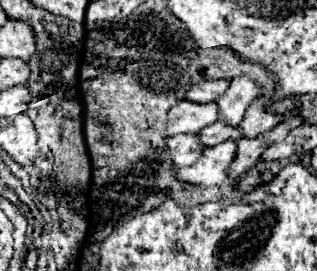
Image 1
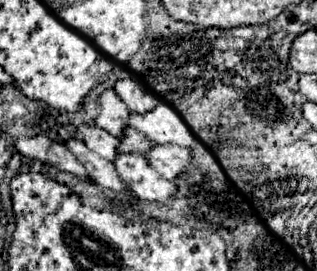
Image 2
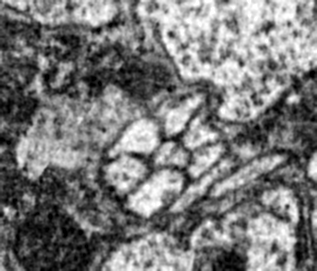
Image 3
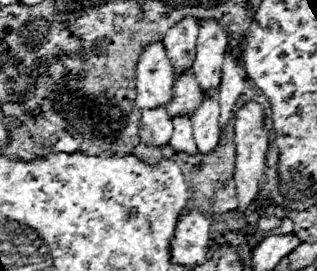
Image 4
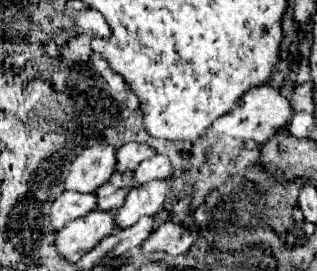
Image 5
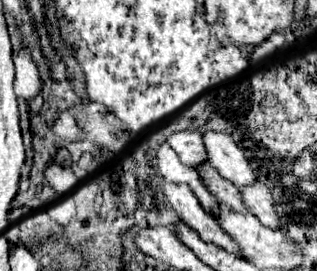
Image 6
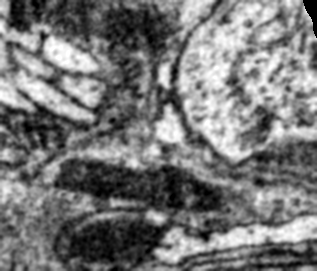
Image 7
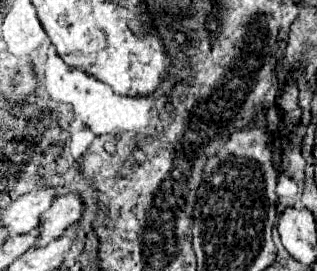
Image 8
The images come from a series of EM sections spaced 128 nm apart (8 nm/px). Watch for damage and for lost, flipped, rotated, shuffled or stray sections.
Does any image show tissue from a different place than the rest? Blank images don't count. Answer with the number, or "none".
none

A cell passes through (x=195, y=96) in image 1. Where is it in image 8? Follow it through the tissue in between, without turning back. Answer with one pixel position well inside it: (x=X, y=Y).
(x=65, y=211)

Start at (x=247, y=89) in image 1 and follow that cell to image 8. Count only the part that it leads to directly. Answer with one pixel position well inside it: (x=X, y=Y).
(x=37, y=262)

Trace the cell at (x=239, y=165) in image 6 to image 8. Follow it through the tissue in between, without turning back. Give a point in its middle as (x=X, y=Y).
(x=24, y=214)

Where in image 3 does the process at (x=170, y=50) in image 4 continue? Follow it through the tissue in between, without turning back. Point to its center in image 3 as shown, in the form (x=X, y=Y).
(x=121, y=176)

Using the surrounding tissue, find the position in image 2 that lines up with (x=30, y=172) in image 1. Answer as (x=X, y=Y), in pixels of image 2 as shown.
(x=300, y=182)

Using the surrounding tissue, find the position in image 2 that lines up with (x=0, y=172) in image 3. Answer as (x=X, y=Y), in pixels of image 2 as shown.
(x=304, y=170)

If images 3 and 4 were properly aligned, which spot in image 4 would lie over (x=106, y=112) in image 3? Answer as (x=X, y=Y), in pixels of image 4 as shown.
(x=116, y=91)

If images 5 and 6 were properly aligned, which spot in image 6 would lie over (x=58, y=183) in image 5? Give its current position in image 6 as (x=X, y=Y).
(x=246, y=162)

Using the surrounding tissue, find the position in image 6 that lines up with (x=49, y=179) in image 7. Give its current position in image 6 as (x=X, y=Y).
(x=147, y=240)

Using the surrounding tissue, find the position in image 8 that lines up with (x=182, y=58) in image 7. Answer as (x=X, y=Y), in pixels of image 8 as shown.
(x=94, y=87)

